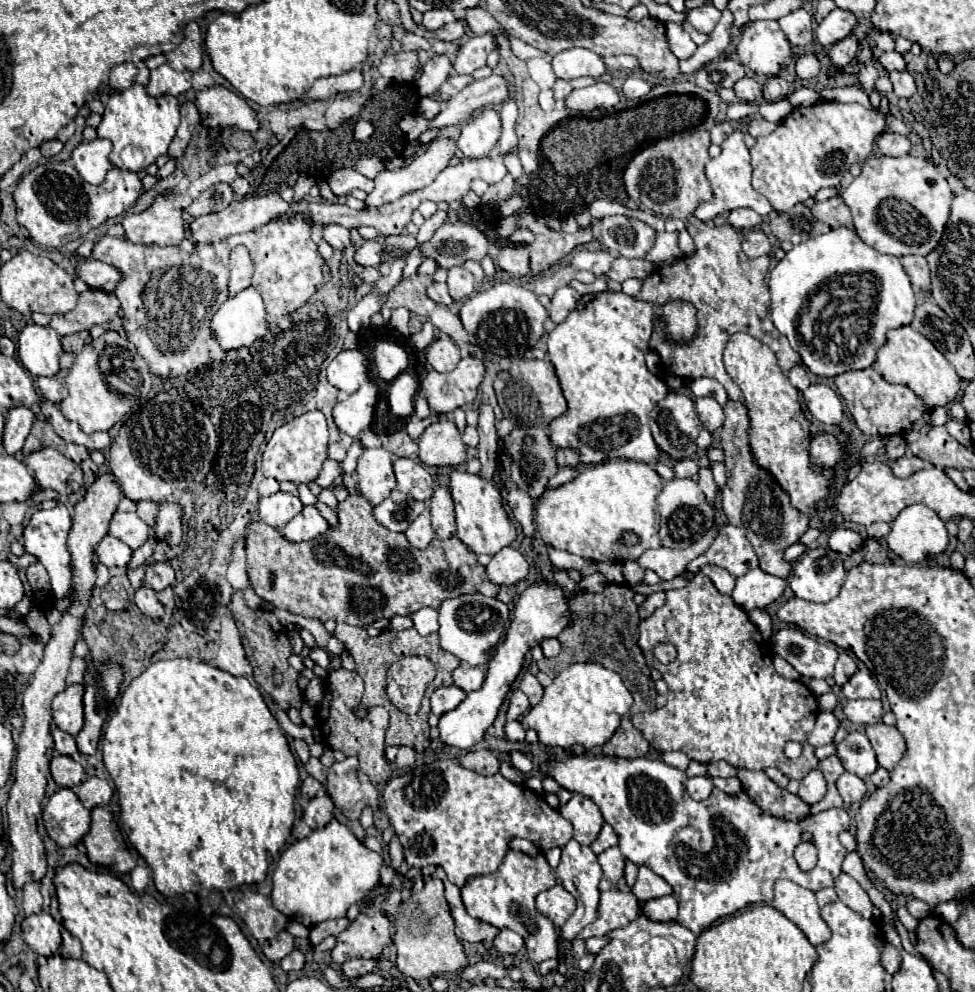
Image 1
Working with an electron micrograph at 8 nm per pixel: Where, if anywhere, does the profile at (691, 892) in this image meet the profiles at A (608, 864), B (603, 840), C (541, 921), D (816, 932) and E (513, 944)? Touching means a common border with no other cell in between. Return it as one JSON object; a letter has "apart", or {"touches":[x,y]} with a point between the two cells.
{"A":{"touches":[621,852]},"B":{"touches":[613,831]},"C":"apart","D":{"touches":[791,881]},"E":"apart"}

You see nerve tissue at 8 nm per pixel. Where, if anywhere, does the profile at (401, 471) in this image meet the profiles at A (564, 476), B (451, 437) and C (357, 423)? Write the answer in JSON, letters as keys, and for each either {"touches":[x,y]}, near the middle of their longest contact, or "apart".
{"A":"apart","B":{"touches":[422,463]},"C":"apart"}

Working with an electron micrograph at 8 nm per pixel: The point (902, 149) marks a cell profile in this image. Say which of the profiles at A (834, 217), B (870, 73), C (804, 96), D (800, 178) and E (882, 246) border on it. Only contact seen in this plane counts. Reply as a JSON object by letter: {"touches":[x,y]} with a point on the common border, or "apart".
{"A":"apart","B":"apart","C":"apart","D":{"touches":[877,138]},"E":{"touches":[894,155]}}

